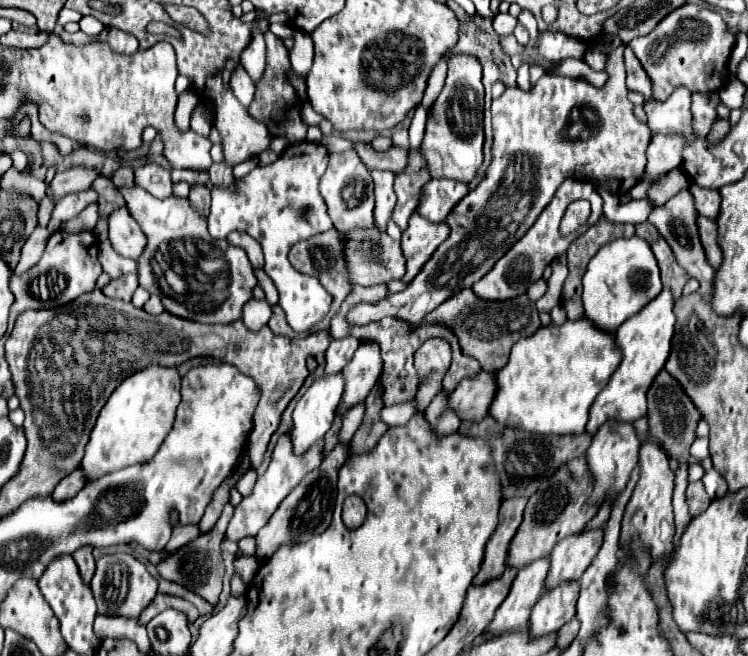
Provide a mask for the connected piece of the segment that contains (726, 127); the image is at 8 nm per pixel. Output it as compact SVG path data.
M716 119L716 123L712 125L712 131L708 135L708 139L712 139L712 143L716 143L716 139L724 139L724 135L730 131L730 123L728 119Z

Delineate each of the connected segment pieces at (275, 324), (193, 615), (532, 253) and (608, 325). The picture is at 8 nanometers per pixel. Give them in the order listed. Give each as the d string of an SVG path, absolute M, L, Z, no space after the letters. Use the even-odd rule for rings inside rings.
M274 307L274 315L272 315L272 319L268 321L268 327L270 327L274 333L286 335L286 337L292 337L292 339L298 339L298 337L304 337L304 335L306 335L306 333L296 333L296 331L292 331L292 329L288 327L288 323L286 323L286 319L284 319L280 307Z
M158 593L156 595L156 599L142 611L142 615L140 615L140 623L142 625L148 625L150 623L150 619L154 619L160 611L164 611L164 609L168 609L168 607L174 607L174 609L180 609L180 611L184 611L186 615L188 615L188 621L192 623L194 619L198 619L198 609L190 603L190 601L186 601L186 599L180 599L180 597L174 597L174 595L166 595L166 593Z
M568 179L564 181L564 185L556 191L552 203L542 211L542 215L536 219L536 223L532 225L532 229L516 243L512 245L512 249L508 253L502 255L502 259L496 261L496 267L492 271L488 271L488 275L480 281L476 281L472 285L472 291L476 297L480 299L488 299L488 301L504 301L504 299L512 299L512 297L518 297L522 293L528 291L530 283L532 281L538 281L546 269L546 265L556 259L558 255L564 255L572 243L572 239L576 239L580 233L584 233L584 229L588 229L588 225L582 225L578 231L574 231L572 235L568 237L562 237L558 233L558 225L560 225L560 219L566 211L566 207L576 201L576 199L586 199L590 201L592 205L592 215L586 223L598 223L600 217L602 217L602 197L598 195L598 191L586 183L580 183L580 181L574 181L574 179Z
M640 237L616 239L604 245L598 255L592 257L588 269L584 273L584 317L594 323L600 331L616 333L616 329L640 309L644 309L652 299L656 299L662 291L660 269L654 261L654 253L650 245Z

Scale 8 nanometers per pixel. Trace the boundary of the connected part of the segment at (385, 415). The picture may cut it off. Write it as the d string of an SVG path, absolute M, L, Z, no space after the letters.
M416 401L406 403L406 405L392 405L392 407L384 407L380 411L380 417L386 425L406 425L416 413Z

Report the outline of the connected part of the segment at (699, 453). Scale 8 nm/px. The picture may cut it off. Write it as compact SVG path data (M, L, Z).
M704 437L704 439L696 439L692 443L692 447L690 447L690 455L694 457L694 459L706 459L710 453L708 453L708 439Z

